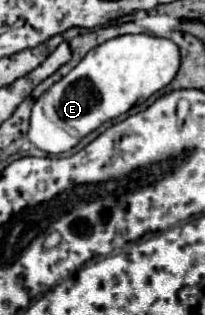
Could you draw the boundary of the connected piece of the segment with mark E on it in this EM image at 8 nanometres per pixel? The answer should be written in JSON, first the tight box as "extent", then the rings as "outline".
{"extent":[29,34,179,154],"outline":[[[127,34],[107,40],[59,82],[55,82],[33,106],[29,140],[47,154],[69,152],[77,142],[103,122],[125,114],[139,100],[147,100],[165,88],[179,70],[177,44],[149,34]]]}

